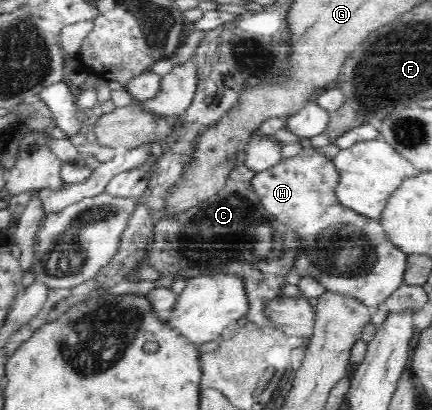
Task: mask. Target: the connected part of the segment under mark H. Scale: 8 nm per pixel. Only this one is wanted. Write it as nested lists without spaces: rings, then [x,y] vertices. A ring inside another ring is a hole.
[[[304,150],[300,156],[283,160],[267,171],[256,173],[252,184],[266,209],[299,234],[303,253],[297,256],[296,267],[300,270],[300,275],[312,275],[328,290],[351,293],[365,302],[365,305],[375,308],[404,282],[408,253],[389,241],[388,233],[380,221],[367,220],[338,204],[334,192],[337,181],[337,170],[331,160],[314,151]]]

